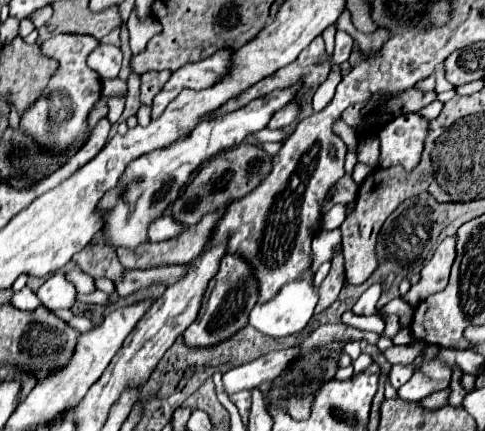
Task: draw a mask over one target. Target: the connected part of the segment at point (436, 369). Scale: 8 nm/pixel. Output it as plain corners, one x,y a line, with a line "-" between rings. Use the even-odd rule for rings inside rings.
433,360
429,364
421,364
419,370
411,376
407,384
399,388
399,398
407,402
419,402
431,392
443,390
451,382
451,370
441,360

